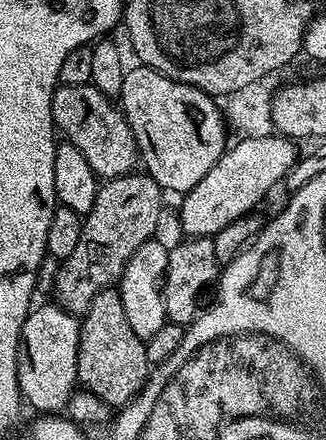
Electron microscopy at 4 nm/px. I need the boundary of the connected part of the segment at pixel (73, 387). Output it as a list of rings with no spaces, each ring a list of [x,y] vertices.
[[[54,302],[32,307],[23,323],[22,351],[25,359],[19,365],[19,395],[39,414],[59,414],[77,390],[77,354],[79,353],[80,317],[66,312]]]

